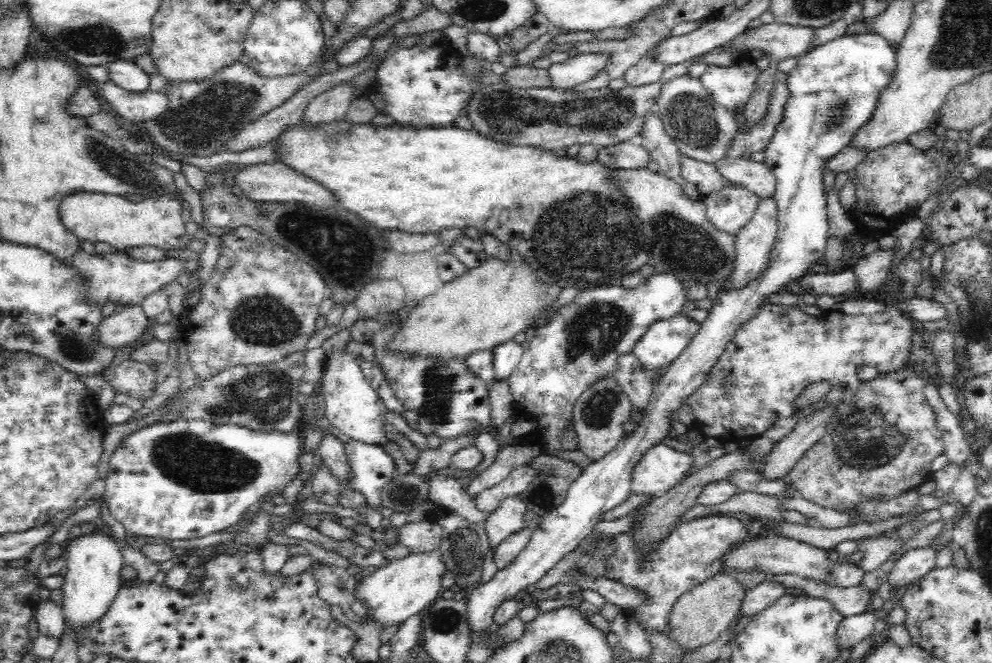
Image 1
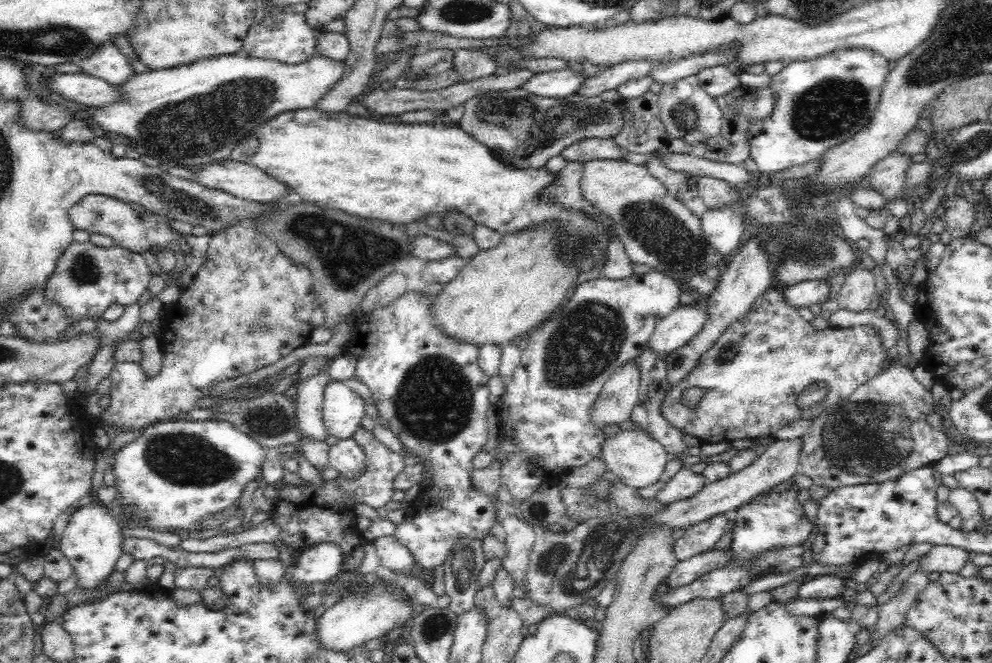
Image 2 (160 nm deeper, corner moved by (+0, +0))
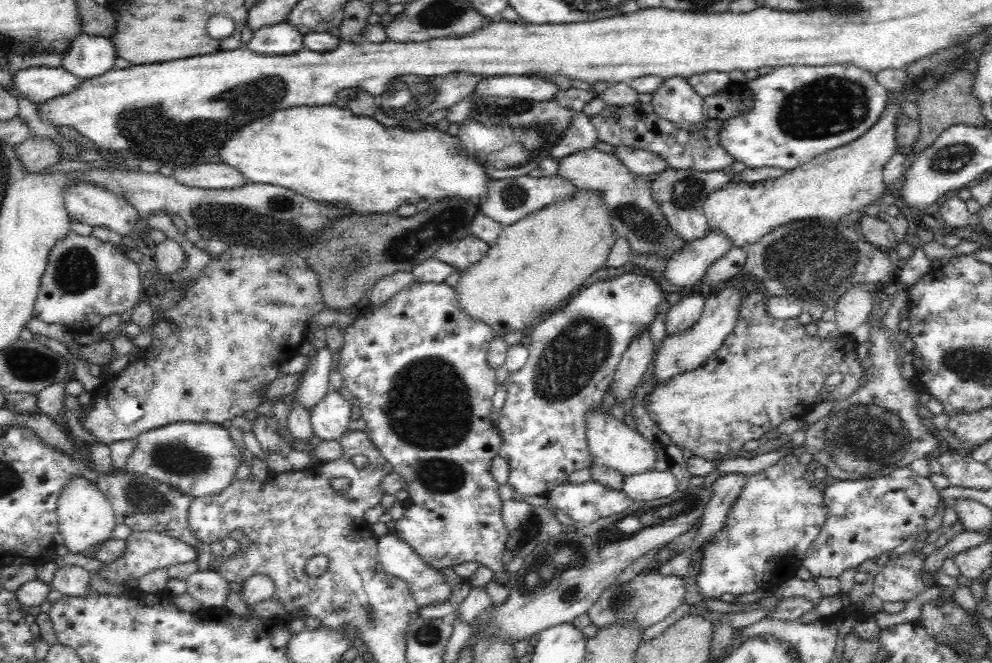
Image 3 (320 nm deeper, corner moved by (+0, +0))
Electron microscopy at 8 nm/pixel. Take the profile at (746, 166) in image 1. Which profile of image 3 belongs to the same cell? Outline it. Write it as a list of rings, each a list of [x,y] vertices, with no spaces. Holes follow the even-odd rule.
[[[612,146],[612,155],[616,156],[630,172],[641,178],[648,178],[655,172],[667,168],[662,158],[642,149],[633,149],[626,146]]]

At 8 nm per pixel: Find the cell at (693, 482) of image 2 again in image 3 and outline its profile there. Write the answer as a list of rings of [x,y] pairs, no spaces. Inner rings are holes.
[[[653,468],[623,477],[620,490],[641,505],[643,501],[654,501],[674,494],[676,479],[668,471],[660,472]]]

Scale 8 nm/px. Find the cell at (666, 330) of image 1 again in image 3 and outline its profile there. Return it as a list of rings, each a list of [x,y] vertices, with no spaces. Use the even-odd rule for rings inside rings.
[[[702,292],[686,295],[674,305],[671,305],[666,318],[666,333],[668,336],[684,333],[696,324],[702,316],[704,301],[707,299]]]

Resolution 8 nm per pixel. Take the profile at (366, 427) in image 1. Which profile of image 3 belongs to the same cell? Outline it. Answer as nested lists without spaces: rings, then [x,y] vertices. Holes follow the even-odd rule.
[[[329,390],[320,402],[310,408],[312,433],[322,441],[338,440],[347,432],[352,401],[344,399],[337,391]]]

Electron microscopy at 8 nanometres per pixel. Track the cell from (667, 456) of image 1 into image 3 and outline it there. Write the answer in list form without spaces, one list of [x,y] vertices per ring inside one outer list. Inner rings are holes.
[[[602,405],[586,414],[586,427],[588,450],[597,462],[609,469],[616,469],[624,477],[653,469],[656,455],[651,443],[638,431],[630,429],[622,420],[617,419],[609,410],[602,409]]]

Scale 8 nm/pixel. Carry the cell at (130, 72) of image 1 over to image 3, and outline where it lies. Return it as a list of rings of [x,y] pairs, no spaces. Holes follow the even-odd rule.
[[[80,34],[68,46],[67,53],[62,54],[60,68],[64,68],[69,74],[74,75],[80,80],[90,79],[100,77],[101,74],[113,69],[116,58],[116,50],[108,37],[96,36],[94,34]]]

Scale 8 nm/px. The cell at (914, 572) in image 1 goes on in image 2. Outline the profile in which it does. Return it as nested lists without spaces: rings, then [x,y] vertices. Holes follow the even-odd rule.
[[[936,545],[922,558],[922,571],[928,573],[953,573],[959,575],[960,571],[971,561],[971,554],[965,549],[952,546]]]

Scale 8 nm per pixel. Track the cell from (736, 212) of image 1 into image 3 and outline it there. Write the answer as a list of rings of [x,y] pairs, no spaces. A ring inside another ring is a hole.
[[[709,229],[707,235],[685,244],[682,249],[672,254],[661,275],[672,286],[684,288],[696,285],[706,274],[708,267],[730,247],[728,237]]]

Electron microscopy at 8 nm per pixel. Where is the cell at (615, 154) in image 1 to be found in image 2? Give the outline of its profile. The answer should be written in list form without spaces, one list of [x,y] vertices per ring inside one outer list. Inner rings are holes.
[[[584,138],[574,142],[567,149],[560,152],[560,156],[566,159],[566,162],[586,162],[594,158],[618,158],[623,159],[626,151],[619,148],[616,143],[610,139],[604,138]]]

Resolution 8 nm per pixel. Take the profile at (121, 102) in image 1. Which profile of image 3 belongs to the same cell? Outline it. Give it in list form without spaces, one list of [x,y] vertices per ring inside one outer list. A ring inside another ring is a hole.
[[[36,66],[12,73],[12,85],[16,89],[16,95],[34,104],[63,97],[78,89],[80,84],[80,79],[60,67]]]

